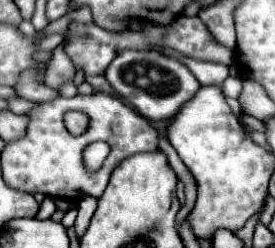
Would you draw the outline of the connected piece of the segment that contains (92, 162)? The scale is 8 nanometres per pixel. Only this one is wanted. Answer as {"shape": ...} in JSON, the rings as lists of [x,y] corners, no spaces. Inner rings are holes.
{"shape":[[[92,143],[87,146],[83,152],[83,159],[85,166],[90,170],[98,170],[108,153],[110,147],[107,143]]]}

